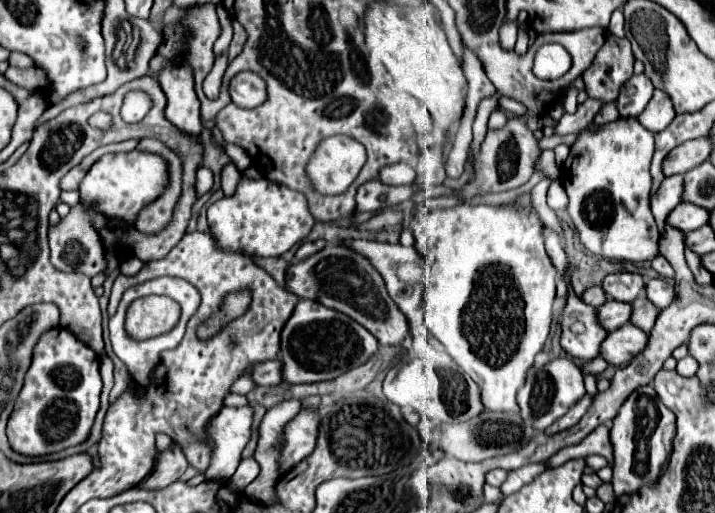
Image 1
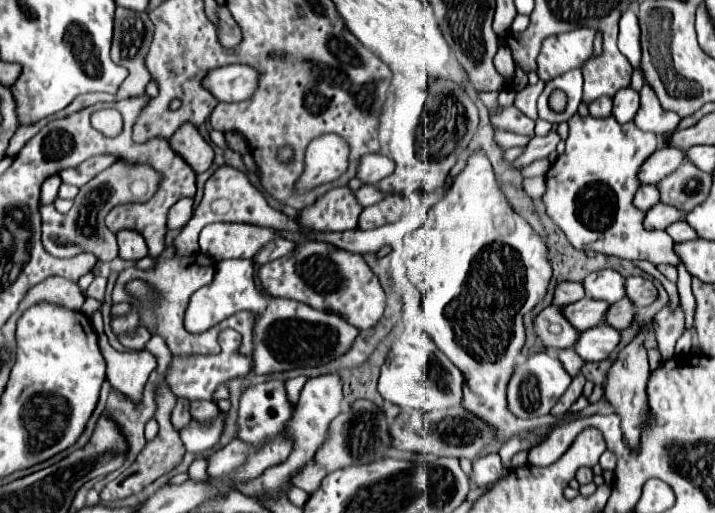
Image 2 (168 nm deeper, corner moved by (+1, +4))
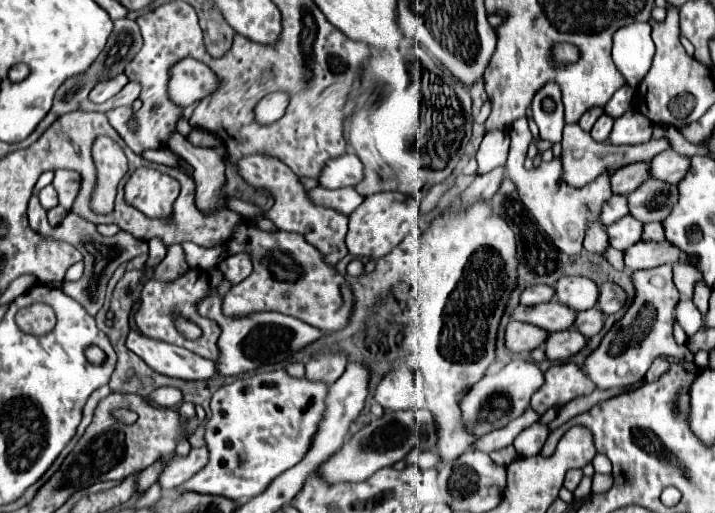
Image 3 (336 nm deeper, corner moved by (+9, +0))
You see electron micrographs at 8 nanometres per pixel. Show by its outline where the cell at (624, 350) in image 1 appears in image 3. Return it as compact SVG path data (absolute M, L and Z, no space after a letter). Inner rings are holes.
M575 328L547 334L547 340L545 340L545 356L549 360L565 362L573 354L577 354L585 346L585 342L587 342L587 338L583 334L579 334Z

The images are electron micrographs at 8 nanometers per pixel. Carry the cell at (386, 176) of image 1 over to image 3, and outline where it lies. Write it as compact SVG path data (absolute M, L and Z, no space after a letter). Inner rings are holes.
M343 154L341 158L331 158L329 164L325 164L325 170L321 172L321 178L317 178L321 188L337 190L345 186L355 186L363 178L363 164L353 154Z

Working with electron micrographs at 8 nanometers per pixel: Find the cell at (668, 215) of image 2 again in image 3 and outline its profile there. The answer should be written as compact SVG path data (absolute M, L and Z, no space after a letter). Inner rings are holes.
M625 216L607 228L609 244L617 250L627 250L629 246L641 240L641 230L643 230L641 222L637 222L633 216Z

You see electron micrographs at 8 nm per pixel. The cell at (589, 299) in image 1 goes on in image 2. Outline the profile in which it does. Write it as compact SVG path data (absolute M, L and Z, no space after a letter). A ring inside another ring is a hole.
M563 282L555 288L555 302L553 304L567 306L567 304L573 304L581 298L585 298L585 290L583 290L581 282Z

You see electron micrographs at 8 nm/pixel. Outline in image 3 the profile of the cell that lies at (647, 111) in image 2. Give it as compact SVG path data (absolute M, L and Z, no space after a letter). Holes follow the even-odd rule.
M629 110L615 120L613 130L609 134L609 142L617 146L619 144L643 144L651 138L651 132L653 132L653 124L649 122L649 118L641 116L635 110Z

